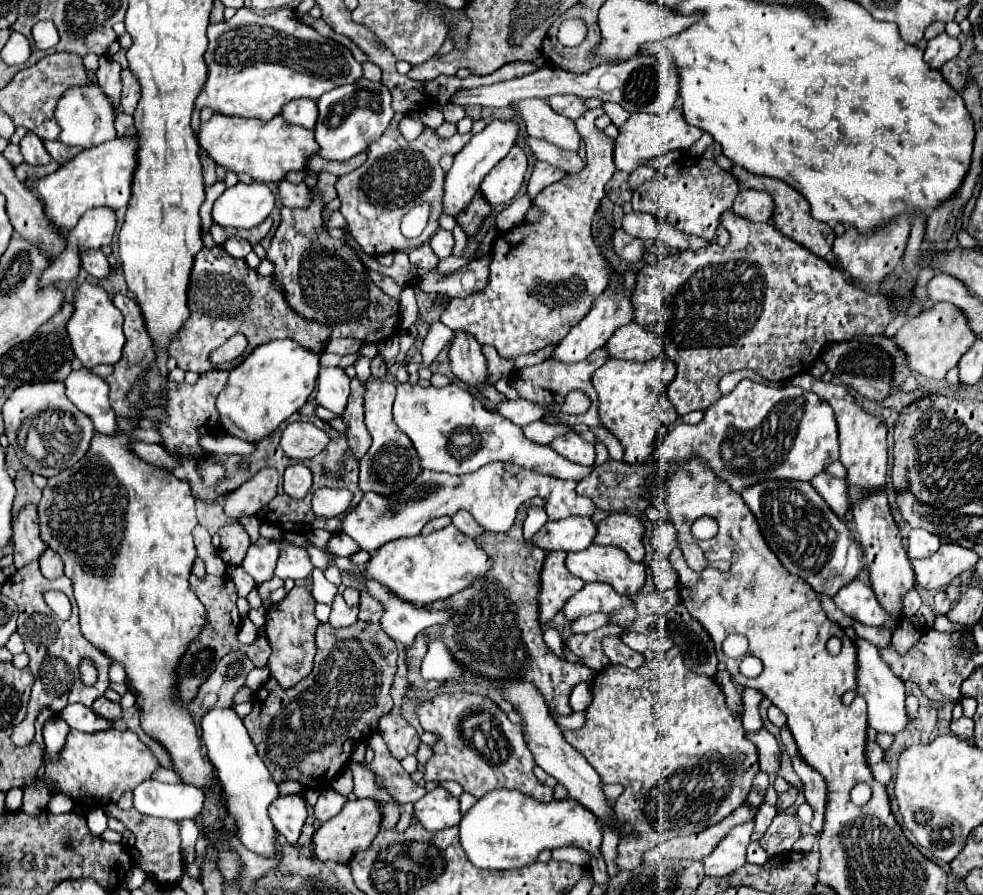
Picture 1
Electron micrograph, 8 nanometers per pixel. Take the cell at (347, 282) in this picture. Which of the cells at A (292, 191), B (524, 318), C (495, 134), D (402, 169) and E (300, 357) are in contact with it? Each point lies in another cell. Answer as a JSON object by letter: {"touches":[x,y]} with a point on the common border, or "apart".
{"A":{"touches":[300,207]},"B":"apart","C":"apart","D":{"touches":[335,187]},"E":"apart"}

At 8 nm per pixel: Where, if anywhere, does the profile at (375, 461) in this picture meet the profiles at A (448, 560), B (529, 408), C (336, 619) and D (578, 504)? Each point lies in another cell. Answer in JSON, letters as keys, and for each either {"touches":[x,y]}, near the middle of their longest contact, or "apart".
{"A":"apart","B":"apart","C":"apart","D":{"touches":[394,493]}}

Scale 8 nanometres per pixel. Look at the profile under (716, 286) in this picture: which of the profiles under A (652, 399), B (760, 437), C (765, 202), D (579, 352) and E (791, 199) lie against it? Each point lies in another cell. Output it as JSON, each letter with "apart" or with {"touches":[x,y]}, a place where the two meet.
{"A":{"touches":[669,384]},"B":{"touches":[778,383]},"C":{"touches":[747,218]},"D":{"touches":[631,296]},"E":{"touches":[801,244]}}

